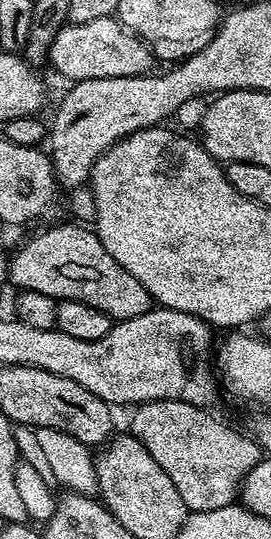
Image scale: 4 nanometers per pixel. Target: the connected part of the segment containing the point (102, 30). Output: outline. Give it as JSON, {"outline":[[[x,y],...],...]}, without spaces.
{"outline":[[[117,16],[92,19],[92,23],[70,21],[63,25],[56,39],[52,39],[48,61],[70,83],[84,79],[135,77],[151,72],[156,65],[154,52],[149,45],[129,29],[125,29]]]}

